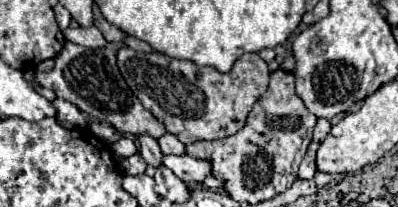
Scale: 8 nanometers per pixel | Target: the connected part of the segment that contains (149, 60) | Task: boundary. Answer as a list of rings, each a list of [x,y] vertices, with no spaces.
[[[126,46],[118,50],[118,68],[142,106],[184,144],[236,134],[246,124],[250,108],[266,90],[270,76],[268,64],[258,54],[240,56],[234,68],[222,74],[216,68],[200,68],[190,60],[176,60],[160,52],[144,54]]]

